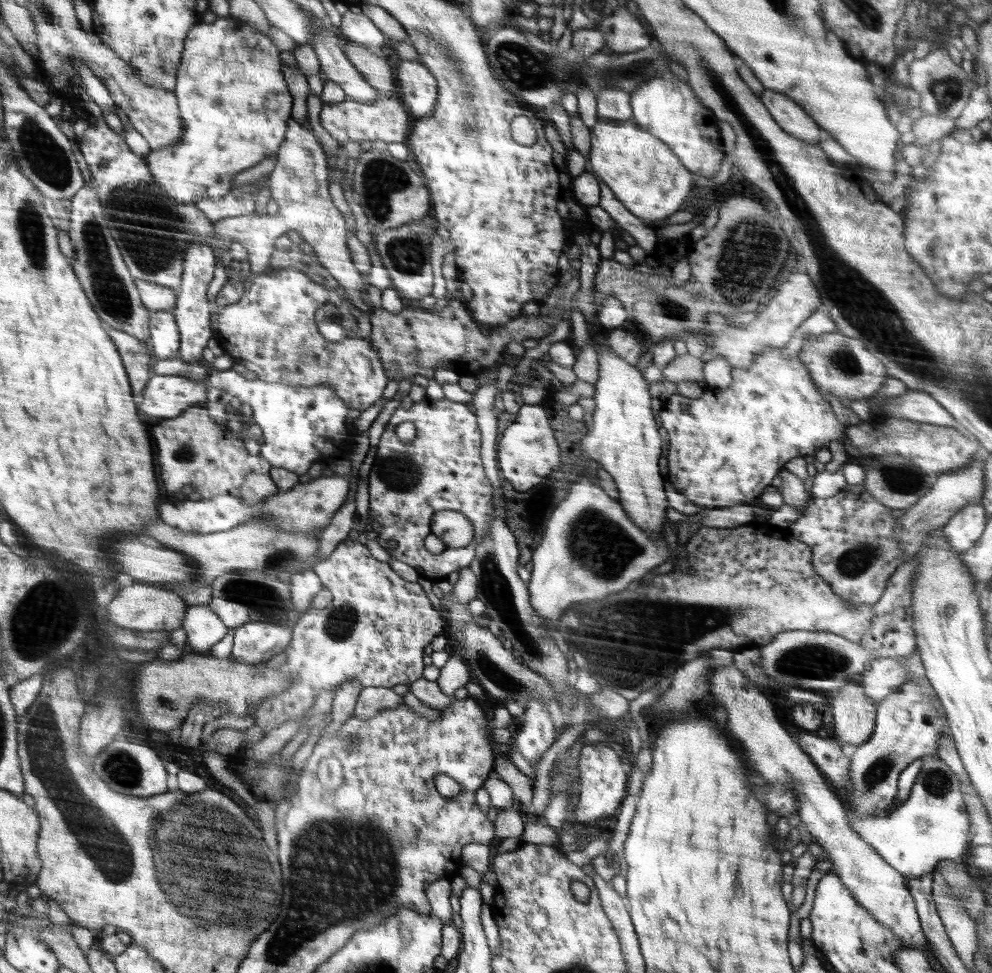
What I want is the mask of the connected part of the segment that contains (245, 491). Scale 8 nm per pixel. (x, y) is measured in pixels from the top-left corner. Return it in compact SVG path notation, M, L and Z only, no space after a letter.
M206 406L189 408L184 415L173 419L159 420L154 426L154 442L160 476L168 495L180 492L186 484L195 483L200 486L203 500L231 494L240 496L247 504L259 504L277 494L280 489L272 477L273 466L265 457L250 454L245 441L227 426L212 421Z

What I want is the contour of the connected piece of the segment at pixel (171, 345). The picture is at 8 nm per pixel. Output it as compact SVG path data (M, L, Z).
M158 310L152 313L149 320L148 342L158 360L179 354L179 328L172 310Z

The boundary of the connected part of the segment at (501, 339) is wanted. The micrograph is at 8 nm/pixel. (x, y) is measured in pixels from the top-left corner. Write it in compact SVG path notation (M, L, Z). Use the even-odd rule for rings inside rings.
M573 297L571 303L568 305L568 310L564 307L557 307L557 309L548 315L548 317L538 316L522 316L517 319L512 319L509 323L491 329L487 335L482 334L478 323L472 318L471 314L466 308L465 301L462 299L455 300L454 298L448 302L448 305L442 311L426 312L426 310L404 310L398 314L392 314L382 307L375 309L371 314L371 336L373 349L380 353L381 363L385 367L385 372L389 375L390 380L399 382L408 378L412 381L425 381L434 378L434 372L438 366L454 370L458 376L473 376L477 377L482 368L490 368L493 364L499 363L503 356L504 349L509 342L522 342L524 339L535 337L541 338L546 334L550 334L550 327L558 324L560 320L567 319L570 321L571 313L574 308L578 308L577 301Z

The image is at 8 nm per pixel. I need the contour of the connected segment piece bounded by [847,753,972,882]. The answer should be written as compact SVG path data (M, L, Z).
M935 753L930 754L930 758L924 760L914 786L910 790L910 796L902 805L891 810L887 816L847 814L847 821L862 837L862 840L873 846L887 864L890 864L907 882L908 879L931 876L940 860L962 860L961 856L969 852L972 845L968 840L970 829L968 813L965 810L964 797L960 790L958 777Z

